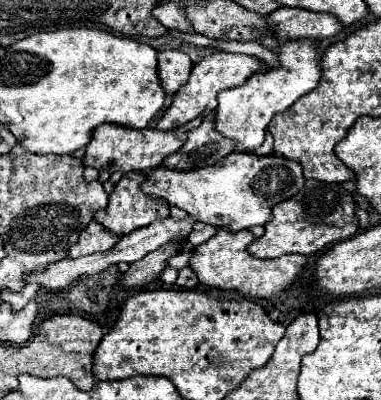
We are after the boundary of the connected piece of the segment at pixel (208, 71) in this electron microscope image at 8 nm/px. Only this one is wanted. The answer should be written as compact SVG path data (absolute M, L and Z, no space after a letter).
M213 53L205 59L201 59L193 71L189 81L173 95L173 103L165 109L161 119L157 121L159 131L169 131L179 125L185 125L199 117L203 111L213 111L217 107L217 93L223 89L231 89L235 85L243 85L253 73L265 71L265 63L259 61L253 55L237 55L237 53Z

